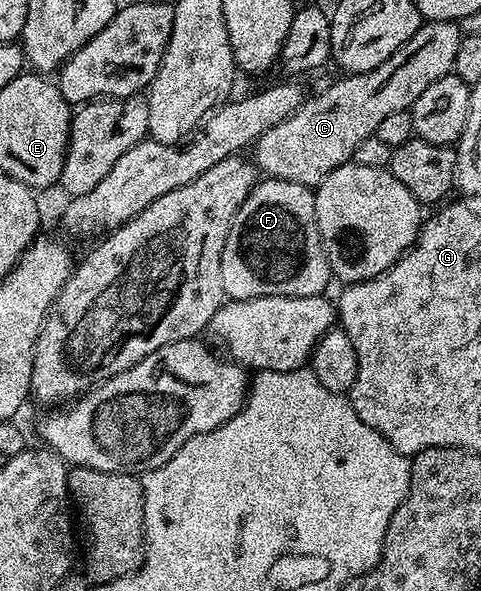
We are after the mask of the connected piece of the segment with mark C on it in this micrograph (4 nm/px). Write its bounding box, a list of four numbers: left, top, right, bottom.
[254,21,461,187]

